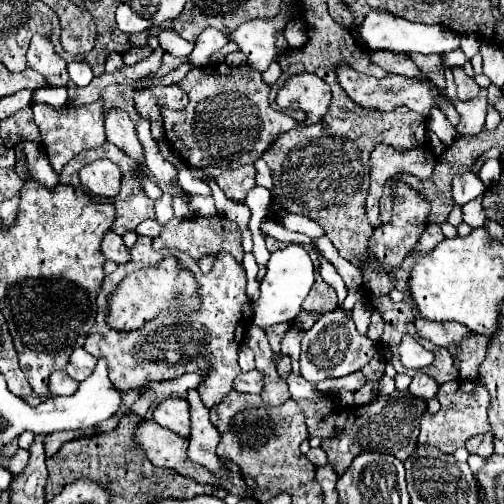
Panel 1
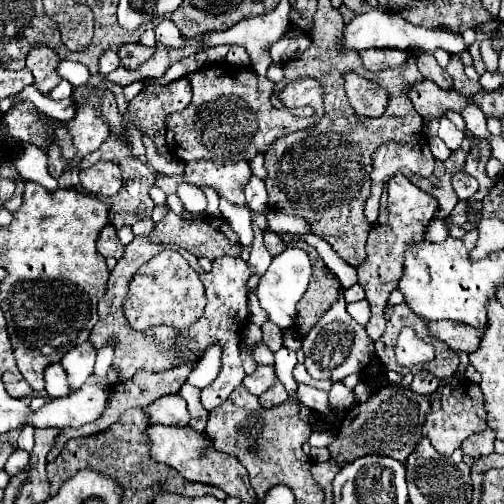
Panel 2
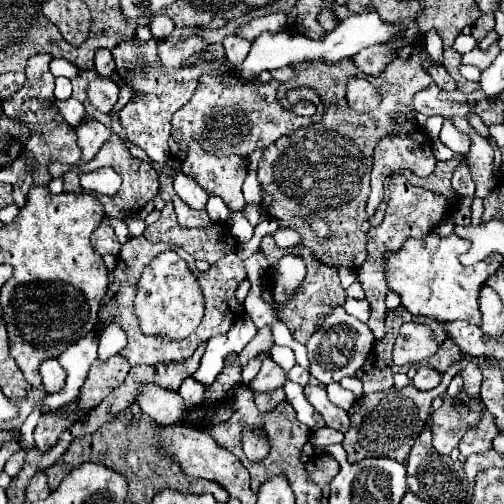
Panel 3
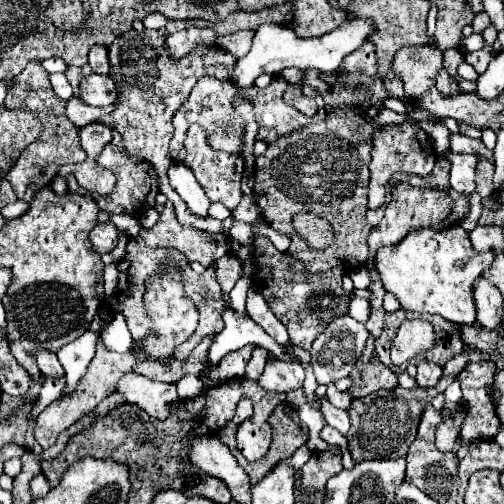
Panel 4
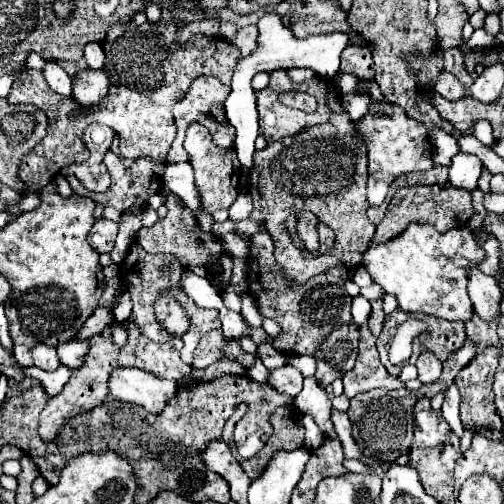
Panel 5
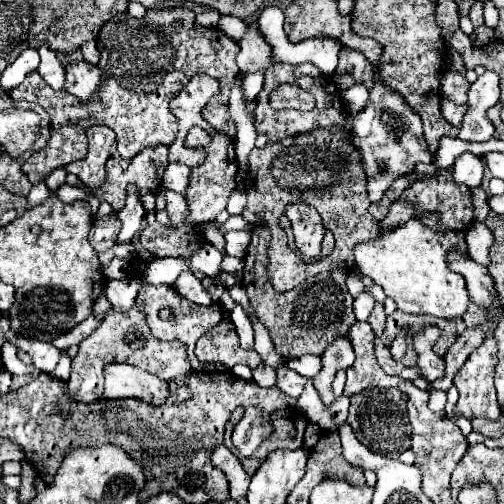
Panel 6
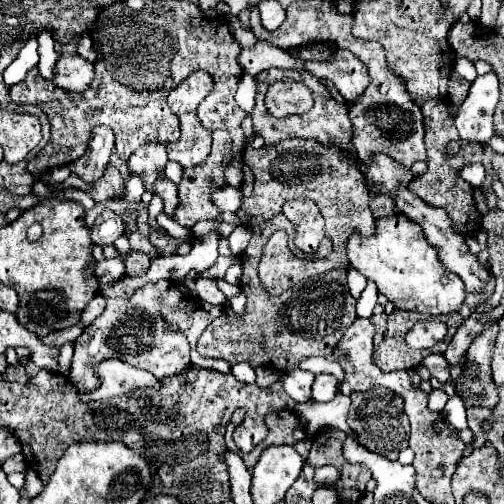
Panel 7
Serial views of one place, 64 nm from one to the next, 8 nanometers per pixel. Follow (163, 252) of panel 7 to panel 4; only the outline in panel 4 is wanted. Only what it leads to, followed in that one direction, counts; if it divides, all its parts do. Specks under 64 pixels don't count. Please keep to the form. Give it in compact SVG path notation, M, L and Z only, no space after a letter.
M170 200L164 204L158 222L148 230L142 228L140 236L152 248L156 246L178 248L182 254L186 254L190 262L200 262L204 266L214 264L218 256L228 254L230 249L226 234L210 234L210 232L196 230L192 226L182 226L176 220L174 206Z

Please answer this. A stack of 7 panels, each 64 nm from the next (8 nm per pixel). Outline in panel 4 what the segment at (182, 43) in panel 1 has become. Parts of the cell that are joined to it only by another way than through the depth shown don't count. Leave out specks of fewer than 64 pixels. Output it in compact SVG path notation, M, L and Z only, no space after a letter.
M158 12L148 14L148 16L144 18L144 26L146 26L148 30L162 30L162 28L166 28L166 22L168 22L168 18L166 18L164 14L158 14Z

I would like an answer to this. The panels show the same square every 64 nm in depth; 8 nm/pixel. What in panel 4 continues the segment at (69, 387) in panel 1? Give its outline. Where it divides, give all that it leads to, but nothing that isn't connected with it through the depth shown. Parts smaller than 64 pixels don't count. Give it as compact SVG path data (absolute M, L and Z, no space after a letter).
M42 350L38 352L38 368L42 372L44 378L58 378L64 374L58 358L54 352L48 352L48 350Z

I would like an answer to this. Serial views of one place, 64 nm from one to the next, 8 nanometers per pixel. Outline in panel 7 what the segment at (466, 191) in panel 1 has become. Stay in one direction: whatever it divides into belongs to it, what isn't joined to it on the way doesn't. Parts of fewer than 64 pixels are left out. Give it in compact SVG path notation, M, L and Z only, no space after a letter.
M480 162L466 164L464 168L460 168L460 178L466 180L470 186L478 188L484 182L484 166Z

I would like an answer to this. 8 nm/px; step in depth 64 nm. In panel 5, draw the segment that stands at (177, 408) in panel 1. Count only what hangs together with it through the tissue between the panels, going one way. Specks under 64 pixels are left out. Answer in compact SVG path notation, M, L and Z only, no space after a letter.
M118 368L108 382L110 398L142 406L150 414L160 414L168 400L176 396L176 380L160 380L140 368Z

